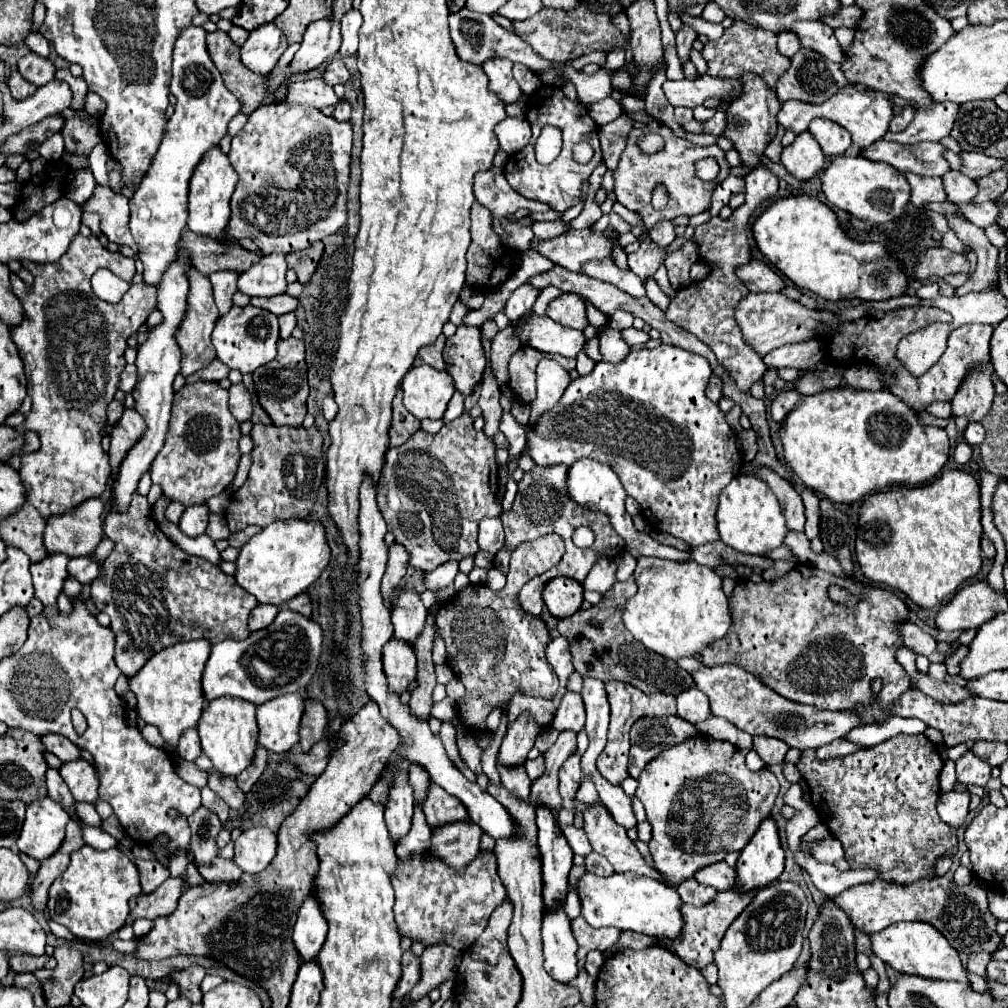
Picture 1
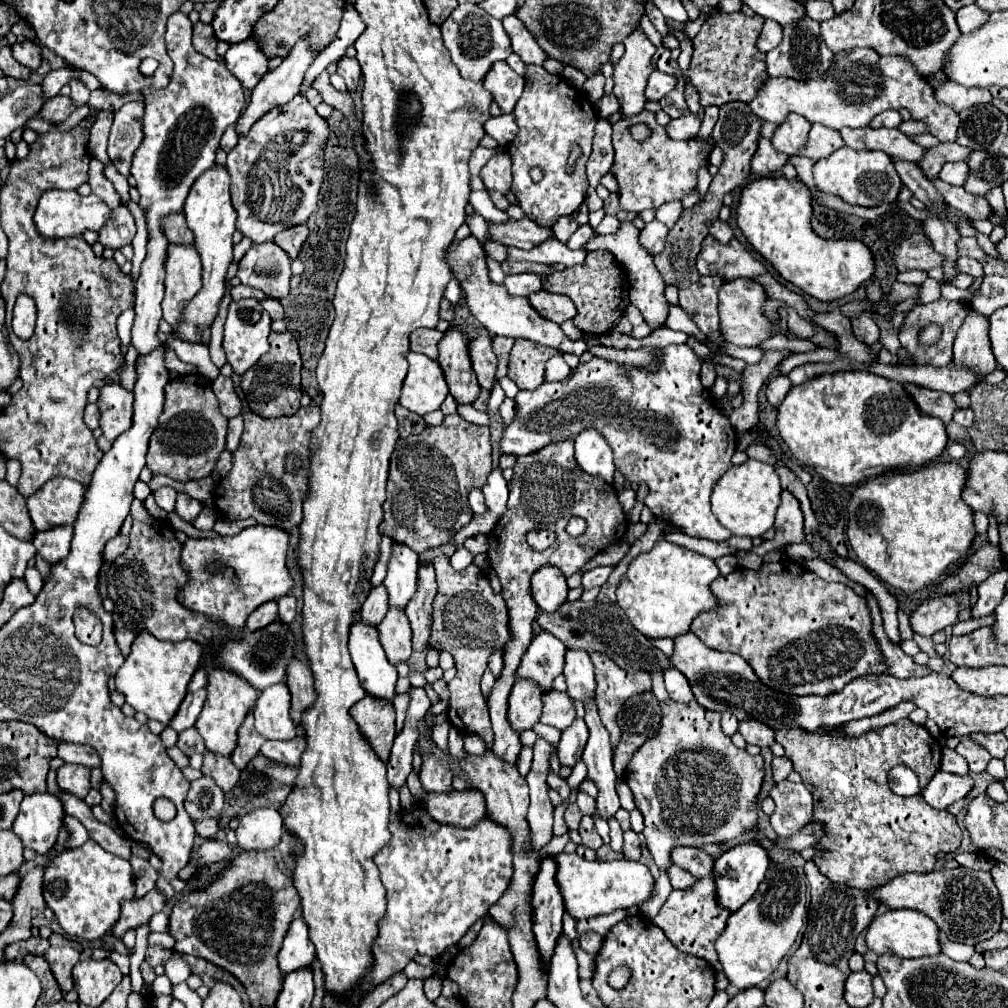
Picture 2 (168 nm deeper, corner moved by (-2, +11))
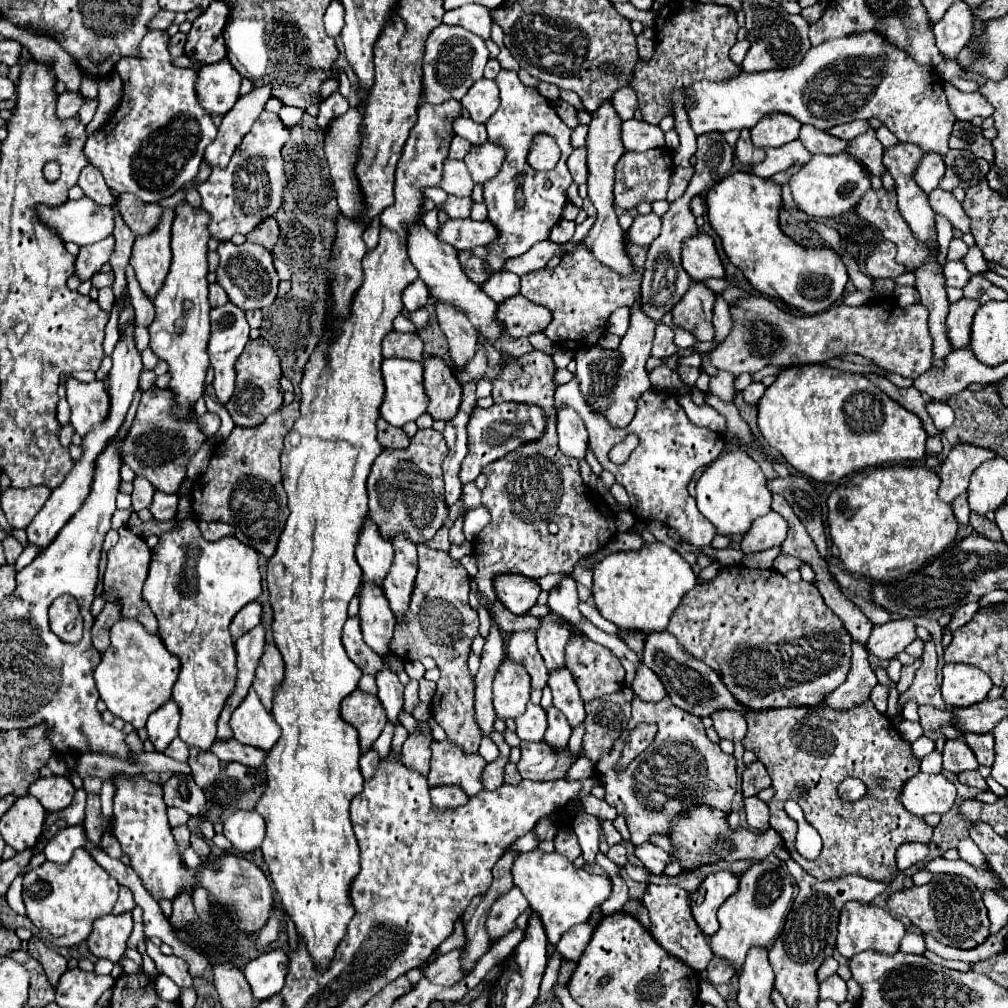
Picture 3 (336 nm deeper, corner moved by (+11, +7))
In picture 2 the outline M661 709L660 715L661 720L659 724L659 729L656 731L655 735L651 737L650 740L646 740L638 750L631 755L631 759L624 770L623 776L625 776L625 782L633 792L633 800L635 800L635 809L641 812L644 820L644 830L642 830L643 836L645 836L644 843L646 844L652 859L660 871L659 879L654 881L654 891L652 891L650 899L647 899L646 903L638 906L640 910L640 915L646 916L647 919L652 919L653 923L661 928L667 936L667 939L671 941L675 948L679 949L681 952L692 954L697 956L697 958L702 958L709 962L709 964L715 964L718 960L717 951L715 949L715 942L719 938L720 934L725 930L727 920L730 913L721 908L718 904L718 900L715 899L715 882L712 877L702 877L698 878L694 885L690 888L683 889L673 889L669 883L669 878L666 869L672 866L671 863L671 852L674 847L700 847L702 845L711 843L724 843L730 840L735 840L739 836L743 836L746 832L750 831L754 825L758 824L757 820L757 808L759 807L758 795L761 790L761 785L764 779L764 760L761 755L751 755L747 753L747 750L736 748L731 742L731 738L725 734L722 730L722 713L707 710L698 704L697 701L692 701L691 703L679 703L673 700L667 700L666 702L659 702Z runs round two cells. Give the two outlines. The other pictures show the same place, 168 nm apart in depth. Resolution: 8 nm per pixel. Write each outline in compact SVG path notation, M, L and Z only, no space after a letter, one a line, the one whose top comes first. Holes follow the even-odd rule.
M667 700L666 702L659 702L661 709L661 720L659 729L650 740L646 740L638 750L631 755L631 759L624 770L623 776L625 776L625 782L633 792L633 800L635 800L635 809L641 812L644 820L644 830L642 830L643 836L645 836L644 843L646 844L652 859L660 871L659 879L654 881L654 891L652 891L650 899L647 899L646 903L638 906L640 915L646 916L647 919L652 919L659 913L659 909L663 906L667 896L672 892L673 888L669 883L669 878L666 869L672 866L671 852L674 847L700 847L702 845L711 843L724 843L730 840L735 840L739 836L743 836L746 832L750 831L754 825L758 824L757 820L757 808L759 807L758 795L761 790L761 785L764 779L764 760L761 755L751 755L747 753L747 750L736 748L731 742L731 738L725 734L722 730L722 713L707 710L698 704L697 701L691 703L679 703L673 700Z
M712 877L698 878L690 888L673 889L652 921L661 928L675 948L715 964L718 960L715 942L725 930L730 913L721 908L715 899L715 882Z

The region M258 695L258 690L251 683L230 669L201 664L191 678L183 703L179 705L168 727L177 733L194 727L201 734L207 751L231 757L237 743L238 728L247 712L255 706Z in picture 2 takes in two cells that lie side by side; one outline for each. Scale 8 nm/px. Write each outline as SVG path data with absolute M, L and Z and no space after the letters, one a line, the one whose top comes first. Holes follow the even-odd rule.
M201 664L190 684L188 684L187 694L183 699L183 703L179 705L175 716L171 718L168 727L176 730L177 733L183 732L194 727L197 718L201 715L205 697L207 697L207 678L206 666Z
M206 666L207 697L194 728L201 734L207 751L230 756L235 750L238 728L248 711L253 709L259 692L251 683L235 675L230 669Z

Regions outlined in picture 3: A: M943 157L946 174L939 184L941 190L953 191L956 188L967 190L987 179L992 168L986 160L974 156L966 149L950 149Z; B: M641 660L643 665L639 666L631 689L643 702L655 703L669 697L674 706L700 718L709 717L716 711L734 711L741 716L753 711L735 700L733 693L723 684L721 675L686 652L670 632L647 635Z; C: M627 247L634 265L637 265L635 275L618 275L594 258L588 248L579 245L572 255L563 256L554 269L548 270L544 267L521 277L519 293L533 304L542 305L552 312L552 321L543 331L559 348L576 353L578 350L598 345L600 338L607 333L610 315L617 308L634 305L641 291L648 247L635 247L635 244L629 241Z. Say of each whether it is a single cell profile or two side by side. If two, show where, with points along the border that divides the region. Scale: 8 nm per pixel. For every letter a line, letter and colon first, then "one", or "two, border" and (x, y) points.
A: one
B: two, border (643, 665), (649, 667), (654, 672), (668, 696)
C: one

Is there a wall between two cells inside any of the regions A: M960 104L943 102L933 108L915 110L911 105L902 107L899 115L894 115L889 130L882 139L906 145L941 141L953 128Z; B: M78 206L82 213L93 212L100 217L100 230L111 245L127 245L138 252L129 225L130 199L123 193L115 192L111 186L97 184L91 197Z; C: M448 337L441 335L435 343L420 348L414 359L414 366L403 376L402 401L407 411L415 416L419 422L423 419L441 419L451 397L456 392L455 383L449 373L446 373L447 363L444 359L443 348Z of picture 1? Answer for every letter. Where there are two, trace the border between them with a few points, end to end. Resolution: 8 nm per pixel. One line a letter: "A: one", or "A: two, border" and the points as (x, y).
A: two, border (916, 110), (910, 122), (902, 130), (890, 131)
B: one
C: two, border (414, 366), (428, 364), (445, 371)

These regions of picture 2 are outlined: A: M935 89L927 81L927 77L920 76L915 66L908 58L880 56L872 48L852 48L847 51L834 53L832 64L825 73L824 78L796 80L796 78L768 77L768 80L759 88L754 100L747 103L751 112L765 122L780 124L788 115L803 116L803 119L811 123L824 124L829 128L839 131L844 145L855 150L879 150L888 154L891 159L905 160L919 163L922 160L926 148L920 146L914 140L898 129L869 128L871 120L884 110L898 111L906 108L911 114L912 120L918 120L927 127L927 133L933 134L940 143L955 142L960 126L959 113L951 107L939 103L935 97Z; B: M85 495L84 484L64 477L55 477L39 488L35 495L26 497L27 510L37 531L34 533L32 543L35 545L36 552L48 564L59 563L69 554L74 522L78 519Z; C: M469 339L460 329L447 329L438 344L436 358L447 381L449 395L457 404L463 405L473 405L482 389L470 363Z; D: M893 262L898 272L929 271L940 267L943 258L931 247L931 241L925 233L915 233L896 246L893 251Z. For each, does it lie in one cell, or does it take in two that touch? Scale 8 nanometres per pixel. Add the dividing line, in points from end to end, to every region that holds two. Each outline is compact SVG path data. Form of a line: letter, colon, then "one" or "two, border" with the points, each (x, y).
A: two, border (867, 127), (852, 128), (843, 126), (839, 130)
B: two, border (73, 525), (65, 523), (37, 532)
C: one
D: one

